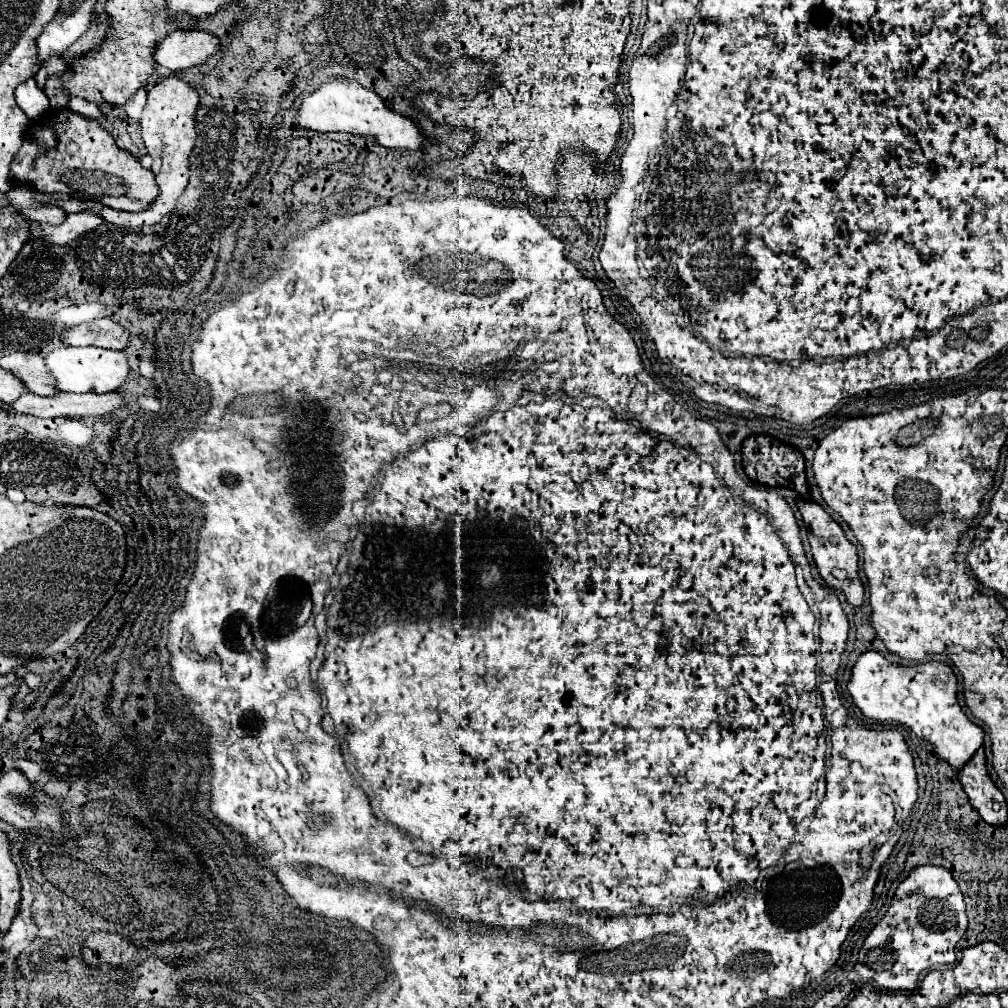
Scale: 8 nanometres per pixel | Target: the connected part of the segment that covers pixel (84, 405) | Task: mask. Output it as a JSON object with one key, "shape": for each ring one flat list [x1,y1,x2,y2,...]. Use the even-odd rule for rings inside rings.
{"shape":[[22,393,10,407,16,413,34,417,84,417,84,415,108,415,112,409,122,407,124,401,118,393,56,393,52,397,42,397,36,393]]}

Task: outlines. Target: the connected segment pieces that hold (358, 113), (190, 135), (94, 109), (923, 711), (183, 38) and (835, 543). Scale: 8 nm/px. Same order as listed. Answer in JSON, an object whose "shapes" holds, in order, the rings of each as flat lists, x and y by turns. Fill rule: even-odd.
{"shapes":[[[326,77,318,85,316,93,306,95,298,109,294,125,318,133,346,131,354,135,372,135,380,145,388,149,420,149,428,143,412,119,394,113,372,89,366,89,356,79,346,77]],[[168,77,160,83,156,83,148,91,148,103,142,111,140,117,140,127,142,127,142,139,146,145,148,155,152,157,152,167,150,171,156,177,156,185,160,189,158,197,150,203,148,209,138,211,138,213,128,213,128,211,116,211,110,207,104,207,102,203,96,201,80,201,80,199,68,199,62,201,60,207,66,213,80,213,80,211,90,211,94,215,100,215,106,223,118,225,118,227,144,227,144,225,154,225,158,223,166,213,170,213,176,205,176,199,182,195,186,187,186,173,188,173,188,155,194,147,196,141,196,129,192,125,192,109,196,111,198,107,198,93,190,89,188,83,184,83,178,77],[180,151,182,151,182,165,180,165]],[[70,95,70,109,84,115,84,117,92,117,92,119,100,119,102,113,100,113,100,107,96,103,90,103,86,99,80,99,76,95]],[[866,651,856,659,852,667,848,693,866,717,882,723,894,721,910,727,918,737,930,741,940,757,958,769,982,745,984,731,964,715,958,703,958,679,942,661,896,665,878,651]],[[176,29,156,43,154,61,166,69,178,71,204,63,218,51,218,39,204,31]],[[796,499,796,505,802,513,802,519,806,523,806,527,810,529,812,537,810,539,810,545,812,545,812,555,814,555,814,563,818,567,818,573,824,577,824,581,834,587,834,589,840,589,844,591,846,599,854,605,854,607,860,607,862,601,864,601,864,589,862,589,862,583,858,579,858,553,856,553,856,547,846,539,846,533,844,529,814,501,804,501,804,499],[834,569,844,569,846,571,846,577,844,579,838,579,832,571]]]}

